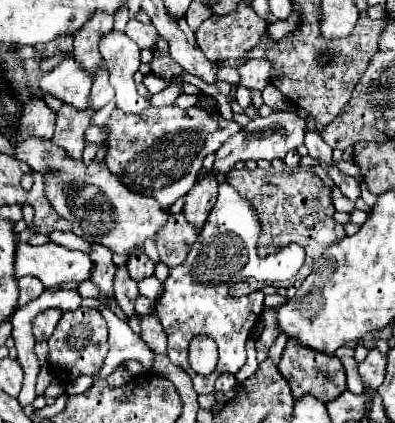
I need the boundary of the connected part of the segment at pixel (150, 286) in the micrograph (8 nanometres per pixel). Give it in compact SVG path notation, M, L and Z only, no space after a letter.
M156 275L138 281L138 287L140 287L140 295L148 297L150 301L156 301L162 295L162 283L156 279Z

